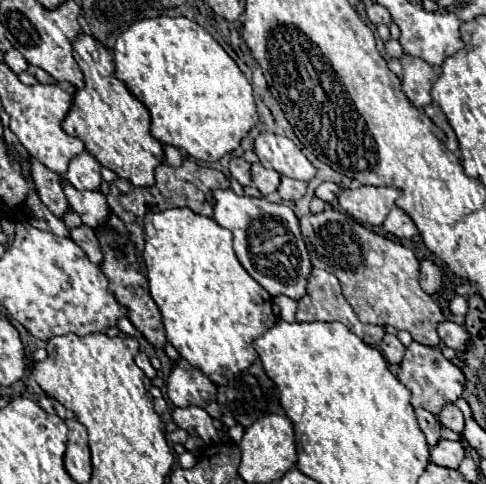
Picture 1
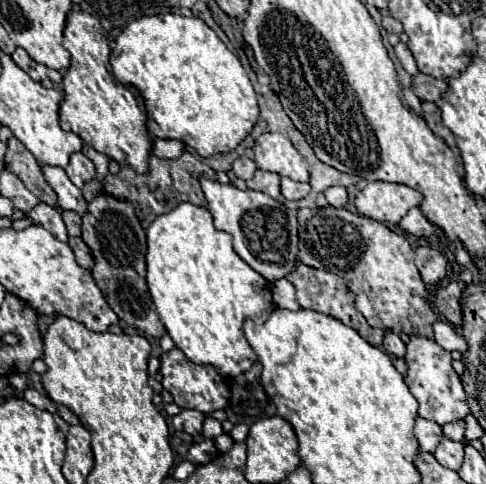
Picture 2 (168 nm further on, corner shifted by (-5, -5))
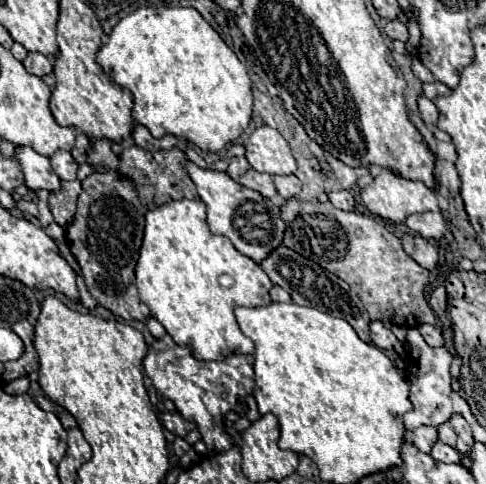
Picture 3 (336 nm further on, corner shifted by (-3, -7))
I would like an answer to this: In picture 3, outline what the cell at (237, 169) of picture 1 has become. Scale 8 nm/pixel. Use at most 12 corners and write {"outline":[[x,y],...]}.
{"outline":[[245,156],[229,160],[227,174],[239,180],[251,166]]}

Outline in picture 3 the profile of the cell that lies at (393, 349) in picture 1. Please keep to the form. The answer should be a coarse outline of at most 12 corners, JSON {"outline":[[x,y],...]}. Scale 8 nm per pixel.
{"outline":[[371,322],[371,340],[381,350],[393,350],[395,334],[381,322]]}

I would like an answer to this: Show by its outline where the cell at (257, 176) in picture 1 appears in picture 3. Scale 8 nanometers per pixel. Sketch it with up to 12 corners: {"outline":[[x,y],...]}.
{"outline":[[249,170],[239,178],[243,186],[265,198],[277,194],[271,174]]}

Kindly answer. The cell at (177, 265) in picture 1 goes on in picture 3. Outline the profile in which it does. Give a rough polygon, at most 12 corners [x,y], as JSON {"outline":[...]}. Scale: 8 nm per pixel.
{"outline":[[201,200],[147,212],[141,300],[197,360],[253,354],[273,282]]}

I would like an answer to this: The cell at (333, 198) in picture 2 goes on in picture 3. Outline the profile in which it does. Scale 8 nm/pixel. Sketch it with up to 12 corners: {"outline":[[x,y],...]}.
{"outline":[[347,190],[329,194],[339,210],[353,210],[353,196]]}

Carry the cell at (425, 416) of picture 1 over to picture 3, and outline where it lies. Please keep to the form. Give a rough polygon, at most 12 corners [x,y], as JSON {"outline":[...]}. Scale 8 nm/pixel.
{"outline":[[419,426],[409,442],[429,454],[437,442],[437,428]]}

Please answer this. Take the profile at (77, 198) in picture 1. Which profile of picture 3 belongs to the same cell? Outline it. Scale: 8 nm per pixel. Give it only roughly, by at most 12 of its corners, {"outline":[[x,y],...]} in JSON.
{"outline":[[15,148],[31,190],[61,190],[49,158]]}

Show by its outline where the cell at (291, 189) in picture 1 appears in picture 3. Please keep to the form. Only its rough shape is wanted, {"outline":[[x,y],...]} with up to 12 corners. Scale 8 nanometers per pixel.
{"outline":[[275,176],[275,186],[283,198],[301,192],[297,176]]}

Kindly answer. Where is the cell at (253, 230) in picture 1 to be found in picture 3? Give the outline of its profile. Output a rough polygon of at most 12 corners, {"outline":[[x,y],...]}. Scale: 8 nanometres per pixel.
{"outline":[[187,172],[213,234],[261,264],[287,224],[269,198],[225,172]]}

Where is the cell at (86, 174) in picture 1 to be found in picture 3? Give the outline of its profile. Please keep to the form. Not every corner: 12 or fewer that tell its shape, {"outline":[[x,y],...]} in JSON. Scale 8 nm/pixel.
{"outline":[[67,150],[51,156],[51,166],[61,180],[77,180],[79,166]]}

